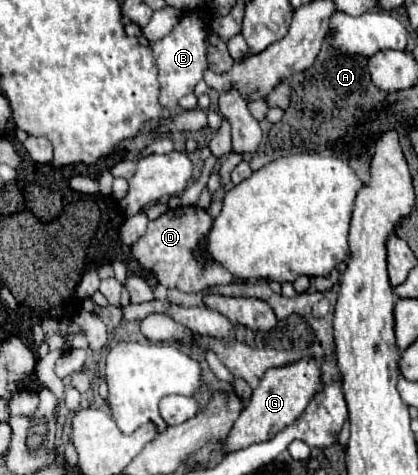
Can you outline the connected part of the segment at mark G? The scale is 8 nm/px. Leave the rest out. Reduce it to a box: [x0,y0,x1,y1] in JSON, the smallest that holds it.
[225,357,321,453]

